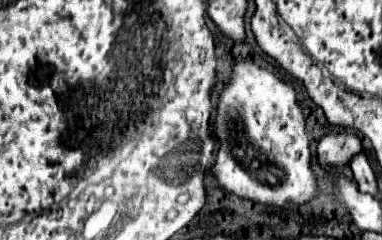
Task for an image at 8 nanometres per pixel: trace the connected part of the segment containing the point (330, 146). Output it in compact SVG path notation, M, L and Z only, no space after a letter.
M342 128L340 132L332 132L320 138L318 142L318 162L324 166L342 166L362 150L360 138L350 130Z

